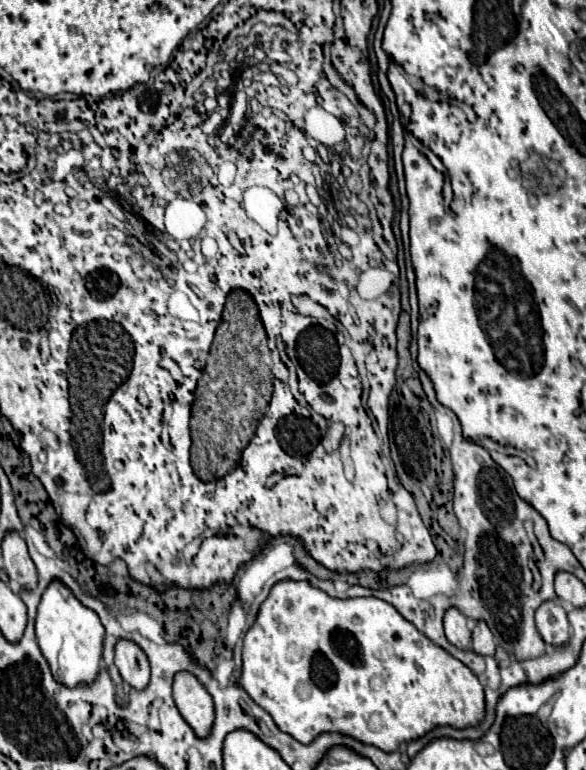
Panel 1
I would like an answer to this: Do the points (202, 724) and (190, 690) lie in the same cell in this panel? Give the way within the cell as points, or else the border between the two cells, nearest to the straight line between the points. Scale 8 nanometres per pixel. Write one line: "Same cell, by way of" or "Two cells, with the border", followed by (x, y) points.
Same cell, by way of (196, 707)

